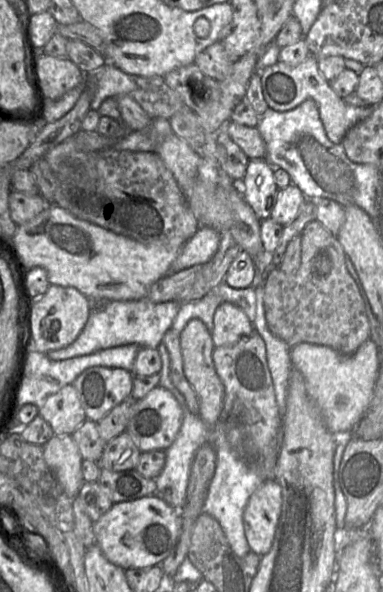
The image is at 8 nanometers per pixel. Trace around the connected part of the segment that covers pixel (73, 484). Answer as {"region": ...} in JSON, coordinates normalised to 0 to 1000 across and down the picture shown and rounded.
{"region":[[[183,733],[141,735],[112,753],[120,784],[172,833],[196,841],[222,814],[214,799],[217,774]]]}

